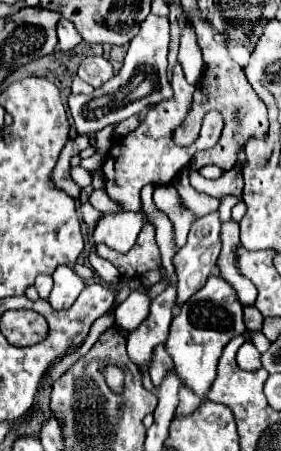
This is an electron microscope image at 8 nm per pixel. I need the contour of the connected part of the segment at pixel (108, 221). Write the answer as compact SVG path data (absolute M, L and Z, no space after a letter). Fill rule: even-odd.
M118 213L118 215L104 215L94 231L96 243L106 243L108 247L126 253L136 243L136 237L144 223L148 223L148 215L140 213Z

